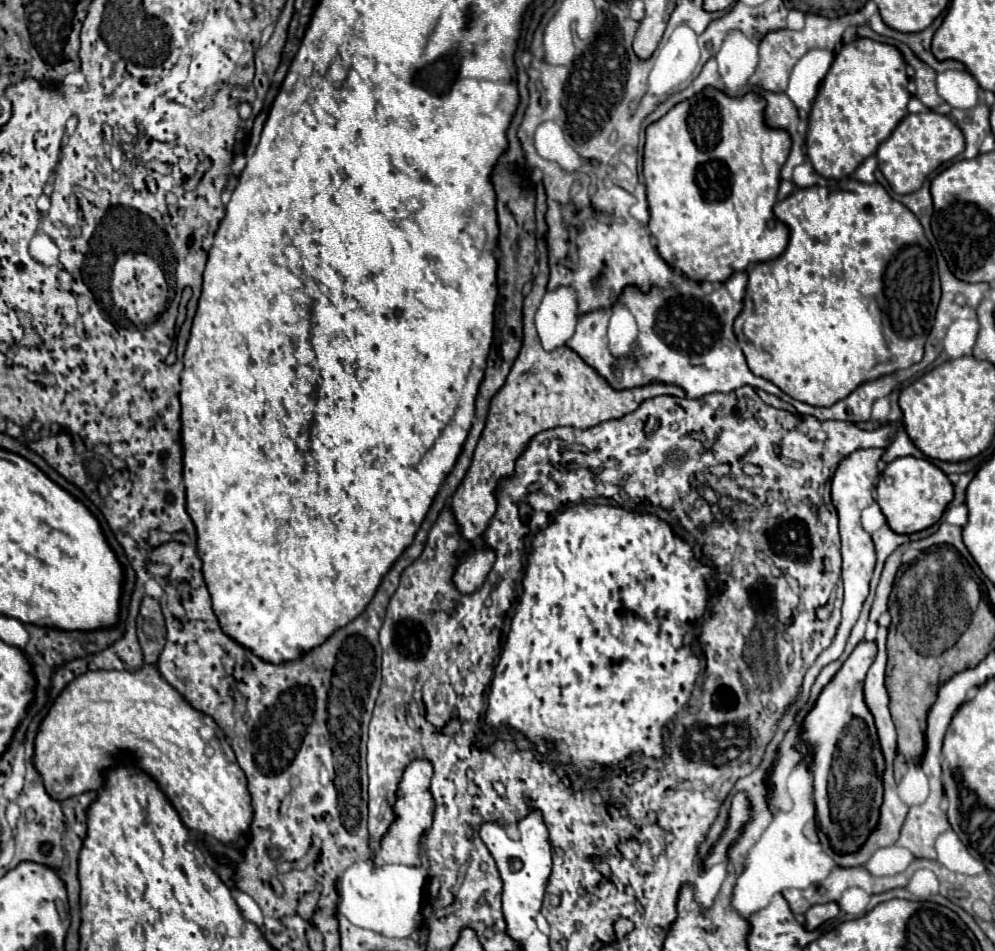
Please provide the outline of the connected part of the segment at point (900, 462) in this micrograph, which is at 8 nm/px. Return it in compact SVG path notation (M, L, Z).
M903 456L895 458L879 476L877 504L887 518L887 524L897 534L913 534L933 526L947 504L953 500L953 484L949 478L925 458Z

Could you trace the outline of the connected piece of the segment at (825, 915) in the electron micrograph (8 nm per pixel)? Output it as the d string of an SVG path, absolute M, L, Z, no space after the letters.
M817 904L817 906L811 906L807 912L805 912L805 928L807 930L815 930L819 928L823 922L835 918L839 912L837 904Z

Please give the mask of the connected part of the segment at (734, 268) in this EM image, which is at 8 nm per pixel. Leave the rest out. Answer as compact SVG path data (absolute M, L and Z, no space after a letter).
M705 88L701 94L677 104L673 110L669 110L661 120L651 124L647 128L647 140L645 140L645 154L643 154L643 176L647 186L647 202L649 202L649 230L653 238L657 240L655 246L661 254L661 258L673 268L683 272L687 278L695 282L711 282L711 284L723 284L733 272L743 272L747 266L759 264L763 260L777 258L783 248L787 246L787 226L781 220L775 220L773 206L777 202L777 188L779 188L779 172L787 160L791 148L791 138L787 132L775 132L773 128L767 128L763 124L763 98L755 94L745 94L743 98L729 98L727 94Z

